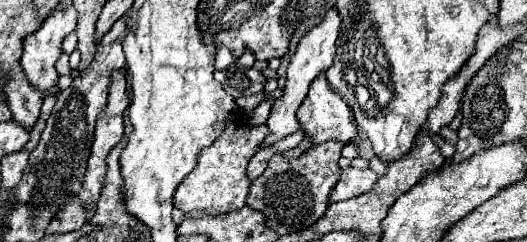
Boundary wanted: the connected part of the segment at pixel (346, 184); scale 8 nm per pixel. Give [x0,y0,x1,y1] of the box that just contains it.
[330,167,378,204]

